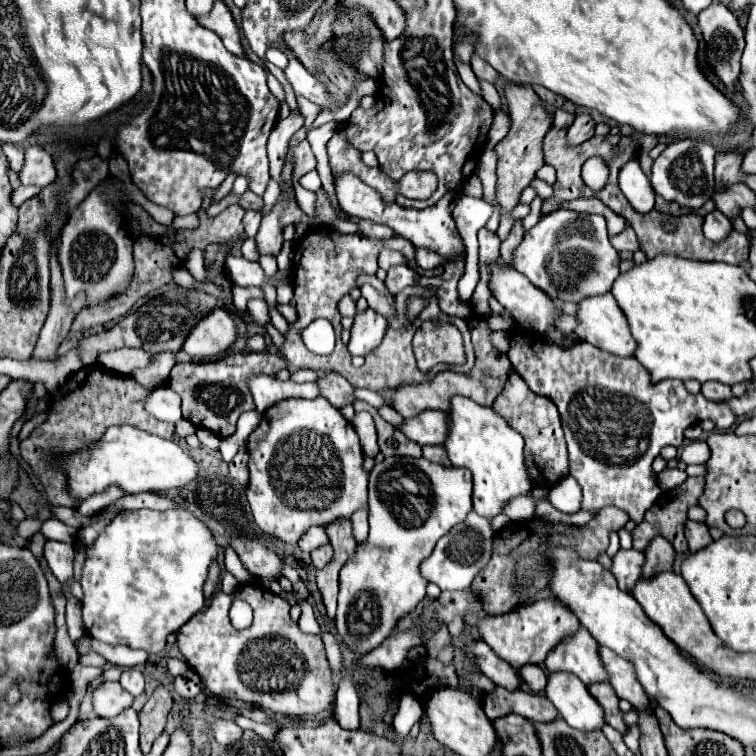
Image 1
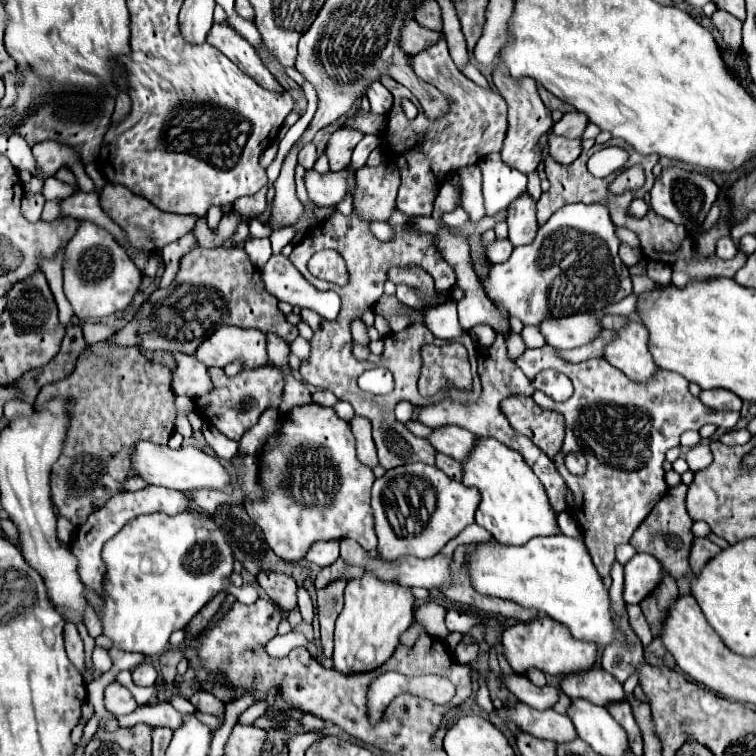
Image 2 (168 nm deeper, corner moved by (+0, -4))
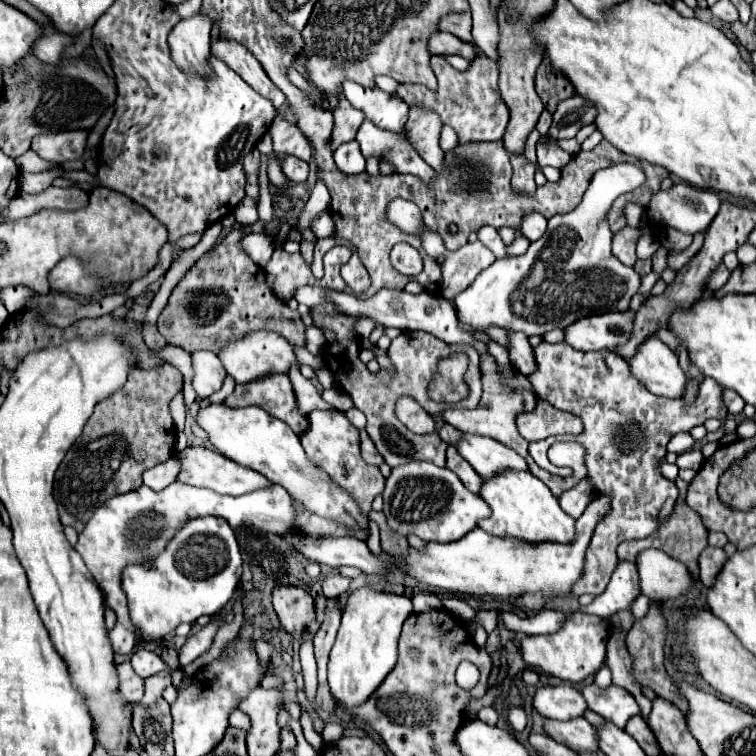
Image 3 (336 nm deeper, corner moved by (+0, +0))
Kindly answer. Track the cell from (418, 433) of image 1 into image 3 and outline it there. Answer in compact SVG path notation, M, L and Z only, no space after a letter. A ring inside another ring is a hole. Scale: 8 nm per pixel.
M462 433L456 451L472 465L480 477L488 477L500 469L528 469L526 461L506 445L474 433Z

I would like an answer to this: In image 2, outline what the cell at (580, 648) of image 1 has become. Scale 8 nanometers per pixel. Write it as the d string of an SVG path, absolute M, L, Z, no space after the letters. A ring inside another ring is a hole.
M588 669L584 673L574 673L566 677L560 687L570 699L586 699L600 707L626 701L622 685L608 677L604 669Z

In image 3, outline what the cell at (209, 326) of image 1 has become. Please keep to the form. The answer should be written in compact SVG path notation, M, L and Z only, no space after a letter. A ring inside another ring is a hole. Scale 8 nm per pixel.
M250 331L244 337L228 341L228 345L218 351L218 359L222 361L228 375L236 379L236 383L248 383L264 375L286 373L288 365L292 365L294 361L294 353L290 343L274 331Z

